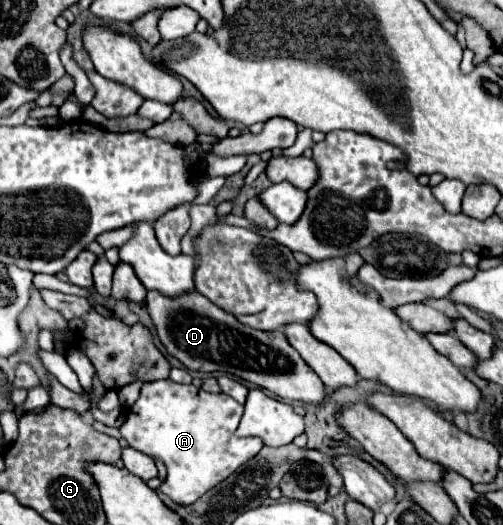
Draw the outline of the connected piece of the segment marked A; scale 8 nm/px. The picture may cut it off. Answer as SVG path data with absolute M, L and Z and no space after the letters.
M170 378L144 384L140 390L138 402L132 408L126 408L124 414L126 414L126 422L120 428L122 438L134 450L140 450L148 456L156 456L166 464L168 476L166 476L164 484L160 486L160 490L168 498L172 498L172 502L178 506L190 506L192 502L196 502L210 488L214 488L216 484L226 480L240 464L244 464L246 460L252 460L252 456L256 456L260 452L260 448L264 446L260 438L236 436L236 428L242 418L242 406L236 404L236 400L232 400L226 394L204 392L202 388L196 388L192 384L188 384L188 386L176 384Z

